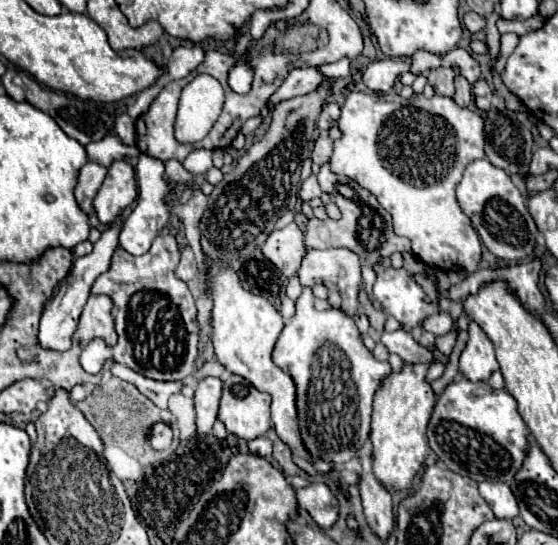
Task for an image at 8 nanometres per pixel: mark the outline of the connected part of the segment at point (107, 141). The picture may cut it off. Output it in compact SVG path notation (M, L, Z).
M106 136L100 142L88 144L86 154L90 160L94 160L102 166L110 166L114 160L120 160L126 156L138 156L138 150L136 150L136 146L122 144L116 136Z

